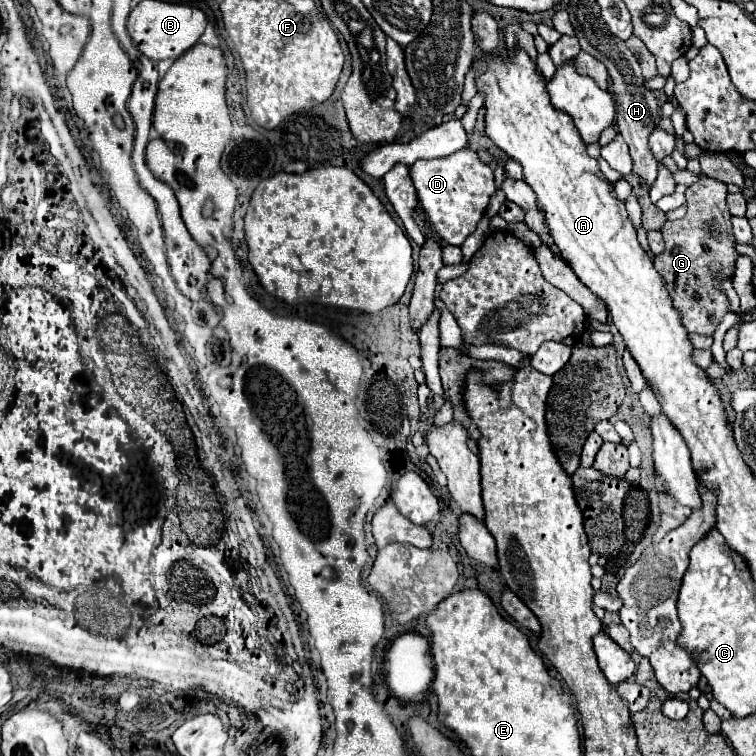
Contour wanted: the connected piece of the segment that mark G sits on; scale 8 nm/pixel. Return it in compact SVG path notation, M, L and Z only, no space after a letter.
M700 177L696 183L692 183L686 189L686 205L688 205L688 213L678 219L678 221L668 221L664 223L664 227L660 229L662 237L664 237L664 251L660 255L656 255L654 267L656 271L662 275L666 289L672 297L674 309L680 311L680 321L684 323L684 327L690 333L702 333L702 335L712 335L716 325L722 321L722 317L728 313L728 297L716 289L716 279L710 275L710 269L718 271L722 275L722 279L732 279L734 273L734 263L738 253L734 251L734 235L730 231L730 211L726 205L726 185L718 179L712 177Z

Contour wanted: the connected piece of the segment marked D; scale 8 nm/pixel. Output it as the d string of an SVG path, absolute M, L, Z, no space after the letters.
M460 149L438 159L420 159L410 167L410 179L416 187L416 195L428 217L430 229L434 229L444 243L458 247L476 229L490 197L496 191L492 169L484 165L472 149Z

